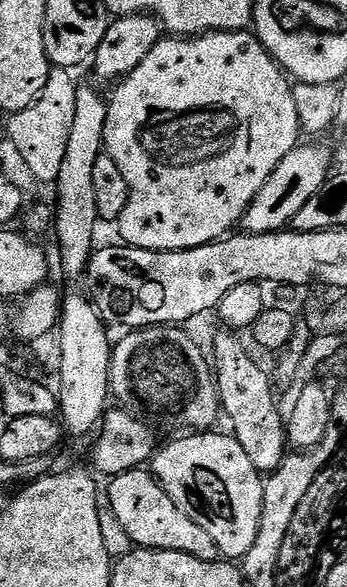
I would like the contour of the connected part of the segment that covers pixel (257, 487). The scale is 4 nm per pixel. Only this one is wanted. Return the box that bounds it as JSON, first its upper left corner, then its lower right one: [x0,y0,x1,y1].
[152,433,264,561]

